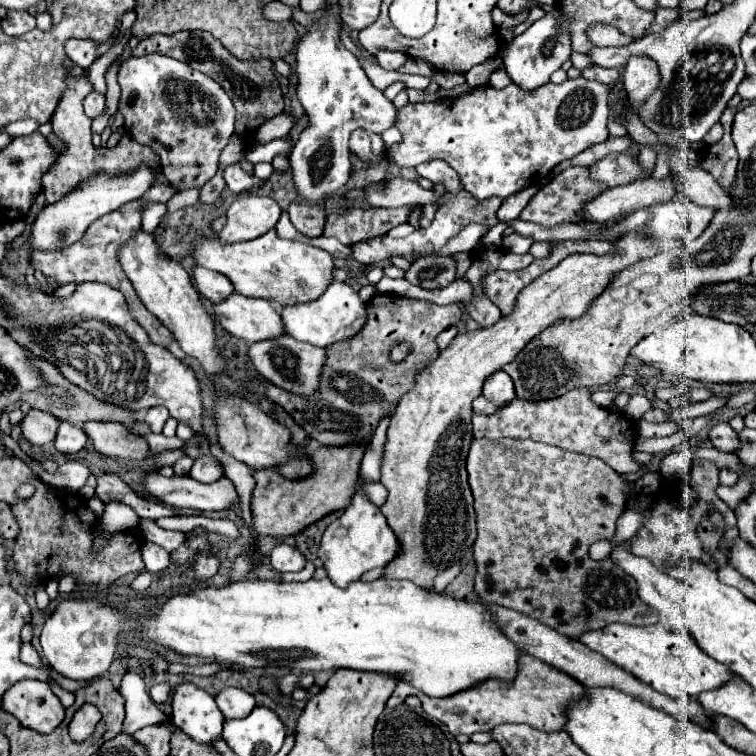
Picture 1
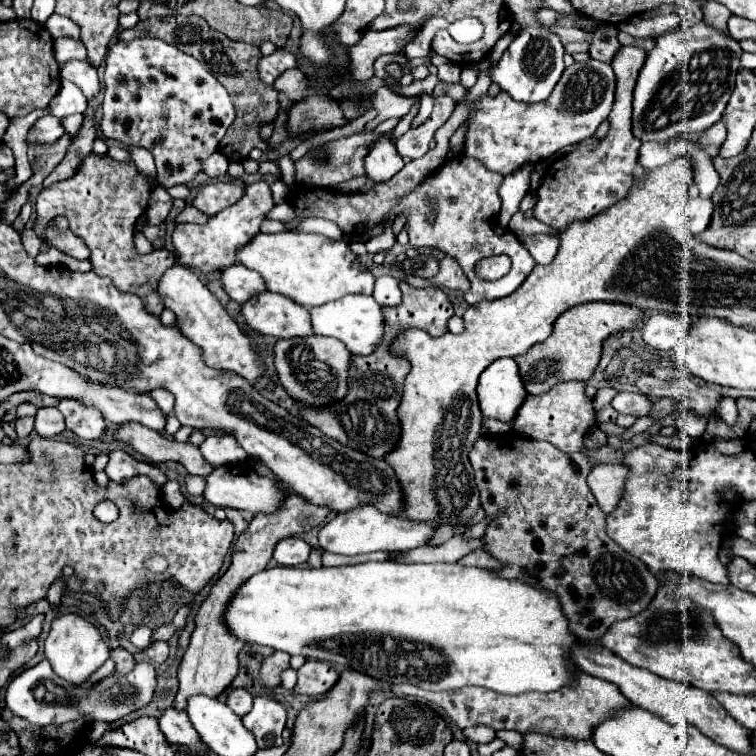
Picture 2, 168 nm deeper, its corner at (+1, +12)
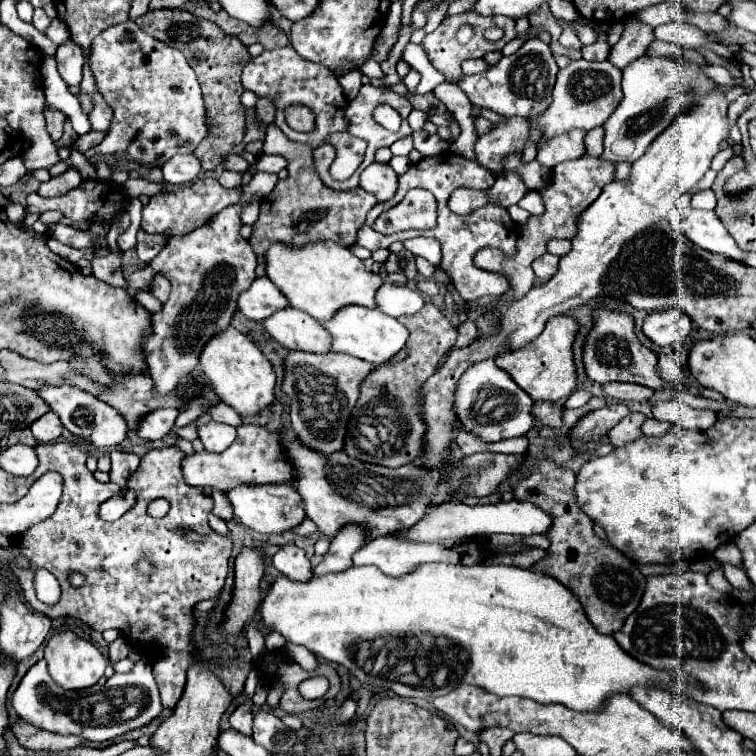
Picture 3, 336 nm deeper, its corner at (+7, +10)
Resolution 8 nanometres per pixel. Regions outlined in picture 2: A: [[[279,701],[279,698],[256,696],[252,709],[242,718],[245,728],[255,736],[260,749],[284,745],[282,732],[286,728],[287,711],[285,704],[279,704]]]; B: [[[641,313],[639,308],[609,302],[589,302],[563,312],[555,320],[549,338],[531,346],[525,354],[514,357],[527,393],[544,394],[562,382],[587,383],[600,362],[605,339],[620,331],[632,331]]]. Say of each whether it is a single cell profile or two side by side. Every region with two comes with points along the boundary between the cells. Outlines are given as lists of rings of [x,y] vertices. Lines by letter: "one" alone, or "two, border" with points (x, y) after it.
A: one
B: one

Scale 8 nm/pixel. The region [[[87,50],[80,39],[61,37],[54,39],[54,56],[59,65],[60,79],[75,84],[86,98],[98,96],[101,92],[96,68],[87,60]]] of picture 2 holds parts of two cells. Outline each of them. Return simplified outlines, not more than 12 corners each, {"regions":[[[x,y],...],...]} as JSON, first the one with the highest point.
{"regions":[[[54,39],[59,66],[72,59],[88,61],[80,39]],[[89,61],[59,66],[60,79],[73,82],[88,99],[101,92],[98,73]]]}

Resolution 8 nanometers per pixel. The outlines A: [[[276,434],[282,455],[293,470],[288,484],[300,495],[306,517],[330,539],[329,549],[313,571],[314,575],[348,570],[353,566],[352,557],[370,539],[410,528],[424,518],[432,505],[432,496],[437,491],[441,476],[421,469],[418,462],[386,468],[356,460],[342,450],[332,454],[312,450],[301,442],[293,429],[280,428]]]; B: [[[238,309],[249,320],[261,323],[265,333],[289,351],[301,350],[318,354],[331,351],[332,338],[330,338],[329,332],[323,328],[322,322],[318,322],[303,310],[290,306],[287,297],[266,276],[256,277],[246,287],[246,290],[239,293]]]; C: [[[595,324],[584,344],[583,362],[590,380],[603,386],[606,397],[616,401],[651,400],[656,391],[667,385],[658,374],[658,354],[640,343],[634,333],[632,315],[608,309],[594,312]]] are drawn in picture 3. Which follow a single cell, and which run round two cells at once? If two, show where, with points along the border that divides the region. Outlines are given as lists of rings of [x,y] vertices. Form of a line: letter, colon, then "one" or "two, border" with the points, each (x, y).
A: two, border (329, 538), (349, 521), (358, 521), (365, 524), (369, 529), (370, 538)
B: two, border (288, 305), (275, 310), (260, 322)
C: two, border (603, 385), (613, 381), (632, 382), (640, 383), (656, 390)

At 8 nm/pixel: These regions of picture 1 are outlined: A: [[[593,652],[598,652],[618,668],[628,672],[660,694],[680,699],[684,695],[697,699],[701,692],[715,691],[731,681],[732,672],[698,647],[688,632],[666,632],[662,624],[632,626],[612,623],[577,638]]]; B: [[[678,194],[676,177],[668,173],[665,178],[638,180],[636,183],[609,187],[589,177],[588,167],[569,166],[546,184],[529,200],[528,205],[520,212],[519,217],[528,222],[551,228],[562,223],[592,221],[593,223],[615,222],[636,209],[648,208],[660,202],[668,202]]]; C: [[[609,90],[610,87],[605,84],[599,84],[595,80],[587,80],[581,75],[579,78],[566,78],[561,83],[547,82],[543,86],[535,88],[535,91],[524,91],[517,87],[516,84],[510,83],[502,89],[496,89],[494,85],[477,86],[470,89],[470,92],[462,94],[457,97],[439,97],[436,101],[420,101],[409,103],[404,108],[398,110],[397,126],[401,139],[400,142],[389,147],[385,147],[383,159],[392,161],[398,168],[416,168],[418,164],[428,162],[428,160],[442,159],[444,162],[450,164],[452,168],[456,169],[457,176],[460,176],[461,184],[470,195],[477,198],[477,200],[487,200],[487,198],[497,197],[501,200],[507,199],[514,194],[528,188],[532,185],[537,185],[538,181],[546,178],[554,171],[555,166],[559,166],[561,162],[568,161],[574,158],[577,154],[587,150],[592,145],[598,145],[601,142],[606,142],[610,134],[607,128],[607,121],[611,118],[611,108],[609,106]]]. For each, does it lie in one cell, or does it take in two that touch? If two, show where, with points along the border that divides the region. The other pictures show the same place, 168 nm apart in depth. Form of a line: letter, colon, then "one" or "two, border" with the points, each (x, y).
A: one
B: two, border (608, 188), (594, 195), (583, 205), (581, 213), (584, 219)
C: one

